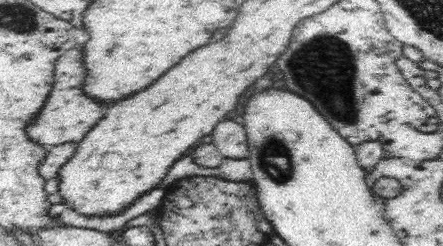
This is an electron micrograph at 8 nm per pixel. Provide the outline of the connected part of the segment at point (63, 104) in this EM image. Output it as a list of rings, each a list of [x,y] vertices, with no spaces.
[[[70,49],[66,55],[62,55],[56,63],[54,71],[54,87],[40,109],[38,117],[26,127],[26,133],[30,141],[40,143],[40,145],[62,145],[62,143],[78,143],[82,137],[104,117],[102,109],[104,105],[88,99],[82,91],[82,81],[84,81],[84,71],[82,71],[82,49]]]

